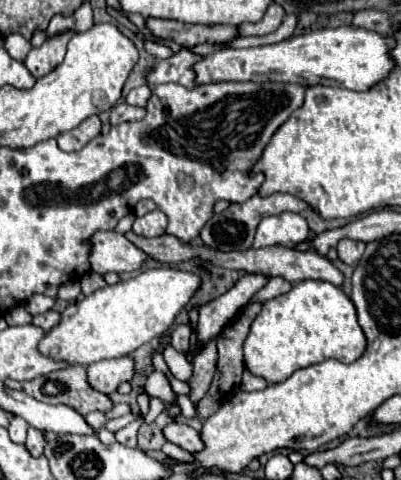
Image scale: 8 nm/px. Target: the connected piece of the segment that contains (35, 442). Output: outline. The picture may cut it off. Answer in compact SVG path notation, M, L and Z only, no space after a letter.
M29 428L25 446L29 448L29 452L33 456L41 456L43 454L43 448L45 448L45 434L41 430L37 430L37 428Z

